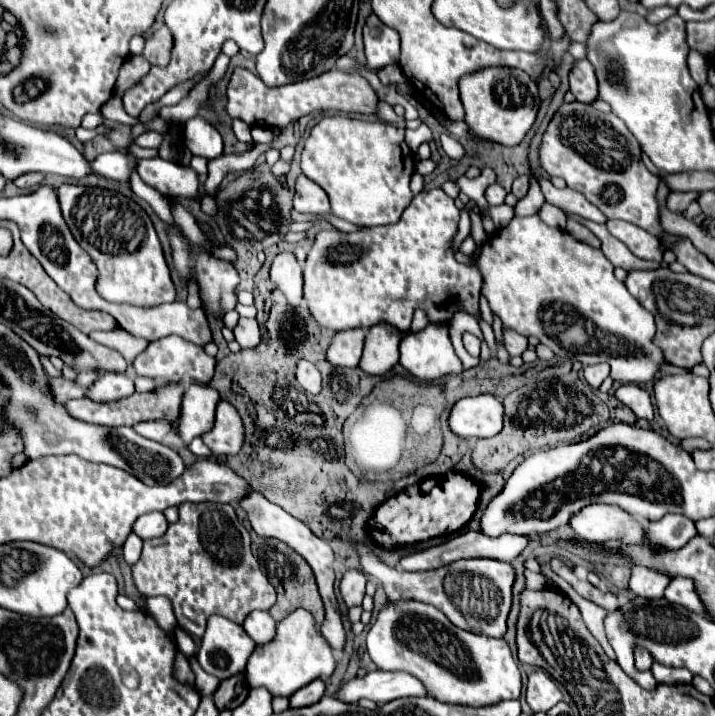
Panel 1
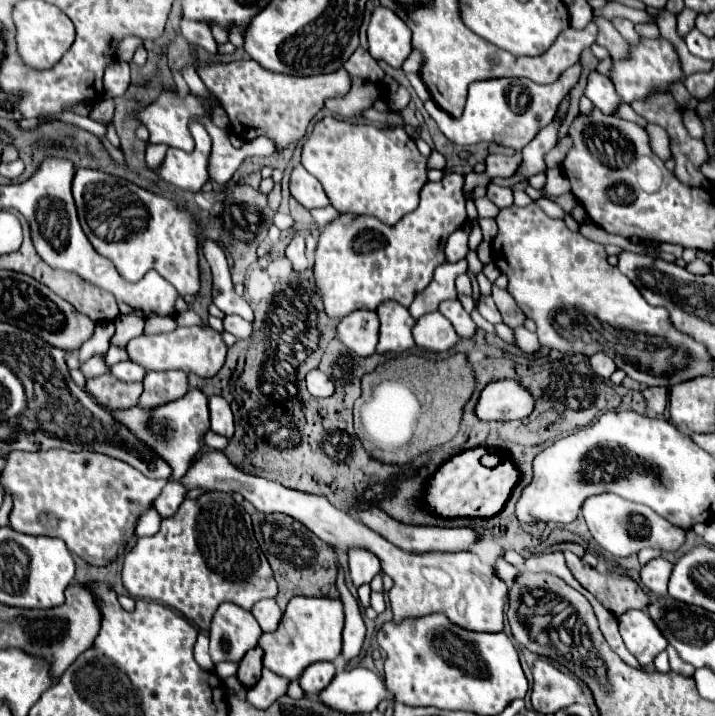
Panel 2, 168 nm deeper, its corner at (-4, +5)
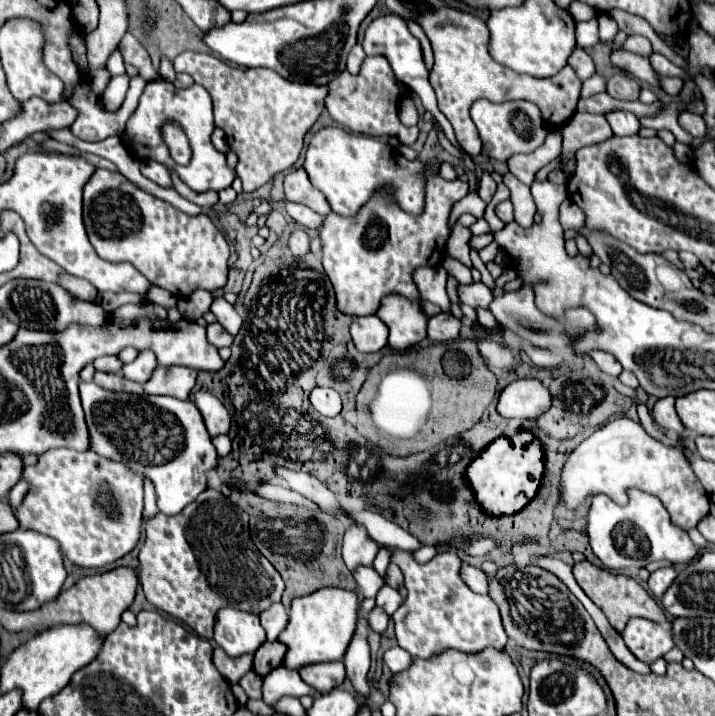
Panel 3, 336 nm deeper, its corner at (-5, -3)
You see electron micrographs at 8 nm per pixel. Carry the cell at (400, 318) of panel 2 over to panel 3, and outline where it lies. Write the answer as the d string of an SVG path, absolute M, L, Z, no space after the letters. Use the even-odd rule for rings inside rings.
M397 293L385 295L377 311L381 321L389 327L389 345L393 349L407 349L427 337L427 315L421 301L399 297Z

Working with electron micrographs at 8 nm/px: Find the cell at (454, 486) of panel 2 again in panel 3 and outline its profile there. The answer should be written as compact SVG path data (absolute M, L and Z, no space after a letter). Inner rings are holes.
M517 429L511 437L495 439L467 469L479 505L489 515L511 515L521 511L535 495L545 473L545 451L529 429Z

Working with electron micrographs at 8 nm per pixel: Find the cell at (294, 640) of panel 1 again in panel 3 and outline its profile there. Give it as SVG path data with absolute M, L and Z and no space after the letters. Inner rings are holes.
M337 587L317 589L317 593L309 593L305 597L293 599L289 625L279 635L279 641L287 645L287 655L283 665L289 669L299 669L301 665L311 665L311 663L341 661L355 633L357 609L359 609L357 593Z

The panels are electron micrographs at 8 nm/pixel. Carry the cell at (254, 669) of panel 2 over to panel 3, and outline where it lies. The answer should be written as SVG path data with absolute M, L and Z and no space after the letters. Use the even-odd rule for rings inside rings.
M265 641L255 653L253 671L257 671L261 677L265 677L269 671L283 665L285 653L287 653L287 649L285 649L285 645L281 645L281 641L273 641L273 643Z

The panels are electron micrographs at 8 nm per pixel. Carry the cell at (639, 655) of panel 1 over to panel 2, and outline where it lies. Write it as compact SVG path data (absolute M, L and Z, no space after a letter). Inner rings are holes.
M630 609L618 617L620 635L628 647L628 651L638 659L642 667L652 665L656 655L668 647L664 635L652 623L646 611Z

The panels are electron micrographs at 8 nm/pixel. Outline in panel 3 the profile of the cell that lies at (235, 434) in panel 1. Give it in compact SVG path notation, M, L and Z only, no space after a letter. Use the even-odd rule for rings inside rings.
M199 391L199 393L195 393L195 401L197 401L195 405L201 411L203 421L205 421L211 437L229 431L229 425L231 425L229 411L225 409L225 405L215 395L211 395L207 391Z

